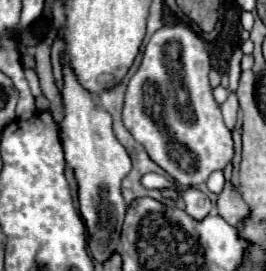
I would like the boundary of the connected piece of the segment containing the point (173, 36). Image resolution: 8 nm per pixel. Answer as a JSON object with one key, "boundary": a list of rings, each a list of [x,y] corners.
{"boundary":[[[172,25],[158,29],[142,55],[138,71],[132,75],[124,95],[124,125],[134,139],[148,151],[150,159],[160,165],[172,179],[182,187],[196,187],[208,179],[212,171],[222,171],[234,157],[232,133],[226,129],[220,113],[220,105],[212,97],[208,81],[210,57],[204,49],[202,39],[186,25]]]}

